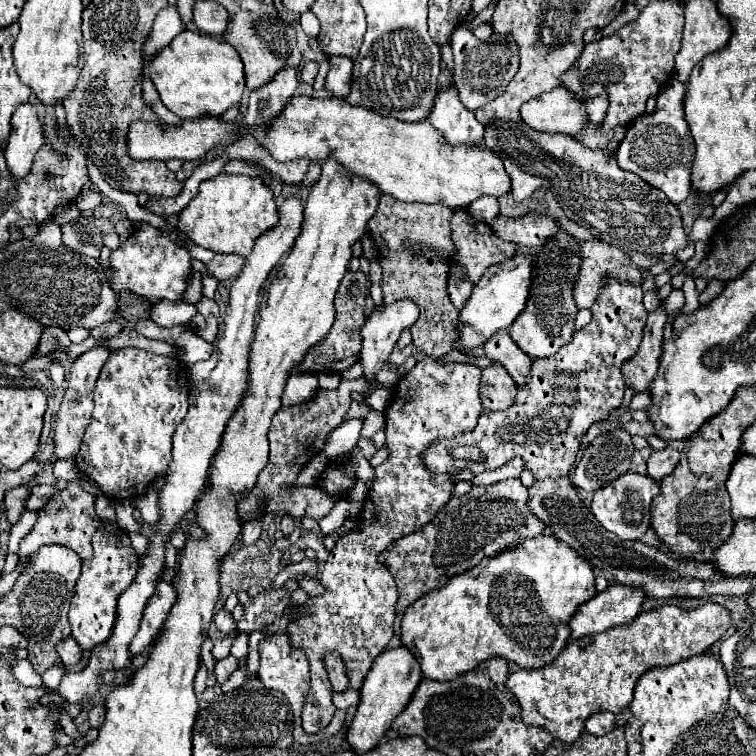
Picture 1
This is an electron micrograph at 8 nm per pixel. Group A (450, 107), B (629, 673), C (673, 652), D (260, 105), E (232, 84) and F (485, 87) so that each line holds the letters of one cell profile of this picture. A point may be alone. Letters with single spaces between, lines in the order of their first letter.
A
B C
D
E
F

